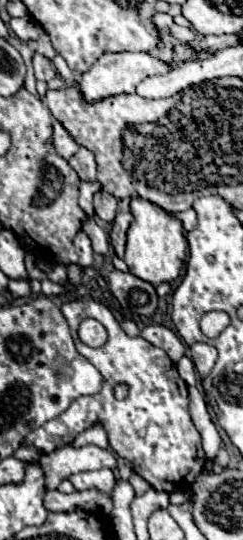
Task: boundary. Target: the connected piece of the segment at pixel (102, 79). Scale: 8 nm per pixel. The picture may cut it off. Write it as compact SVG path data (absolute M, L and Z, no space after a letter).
M177 44L173 48L173 58L171 62L163 62L147 52L119 52L119 54L103 54L89 72L85 72L81 76L81 82L79 82L79 88L83 92L83 96L93 102L93 100L99 100L99 98L107 98L107 96L115 96L115 94L135 94L135 86L145 78L145 76L155 76L155 74L163 74L163 72L169 72L173 68L177 68L181 62L187 62L187 60L205 60L207 56L213 56L213 52L209 50L199 50L195 52L193 46L189 44Z

